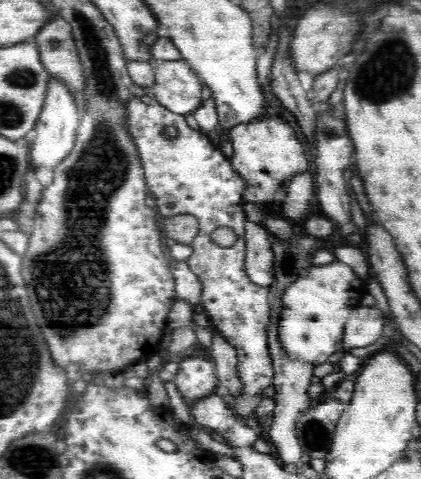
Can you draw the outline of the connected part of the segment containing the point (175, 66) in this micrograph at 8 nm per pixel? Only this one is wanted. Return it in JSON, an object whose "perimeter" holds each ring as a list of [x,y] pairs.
{"perimeter":[[[184,59],[155,62],[154,82],[148,92],[154,97],[155,102],[179,115],[191,114],[203,103],[199,75]]]}

